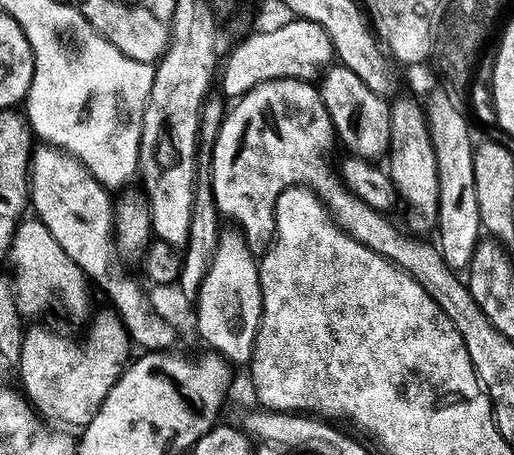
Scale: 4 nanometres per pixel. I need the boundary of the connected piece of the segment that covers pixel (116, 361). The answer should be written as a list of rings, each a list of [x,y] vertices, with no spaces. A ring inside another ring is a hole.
[[[107,311],[97,314],[96,324],[89,326],[84,344],[72,344],[70,337],[59,336],[48,328],[29,327],[25,331],[18,377],[20,376],[21,382],[24,383],[23,391],[27,399],[41,413],[44,411],[45,417],[53,416],[54,419],[65,420],[68,424],[86,426],[102,406],[106,394],[116,384],[116,379],[124,372],[130,360],[127,348],[130,337],[119,315],[115,311]],[[108,333],[117,333],[114,342],[116,348],[112,344],[106,345],[97,352],[97,359],[94,357],[93,348],[96,344],[95,339],[98,334]]]

